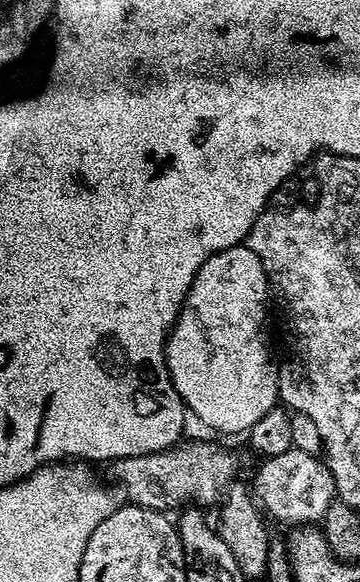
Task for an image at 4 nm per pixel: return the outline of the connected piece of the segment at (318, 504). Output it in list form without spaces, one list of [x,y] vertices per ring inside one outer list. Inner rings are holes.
[[[292,446],[285,450],[285,454],[268,456],[262,462],[264,464],[255,476],[253,496],[258,507],[272,521],[285,520],[289,524],[301,524],[322,519],[326,508],[336,499],[337,489],[333,474],[316,453]]]

